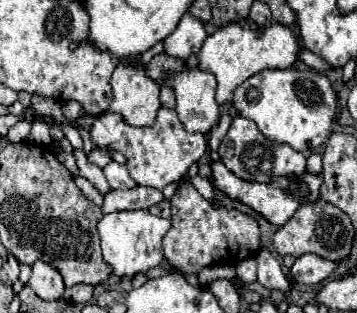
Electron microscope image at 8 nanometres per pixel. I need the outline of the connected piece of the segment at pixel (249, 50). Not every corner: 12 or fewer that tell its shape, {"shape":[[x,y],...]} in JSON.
{"shape":[[228,24],[206,38],[198,66],[216,102],[262,70],[298,62],[300,34]]}

